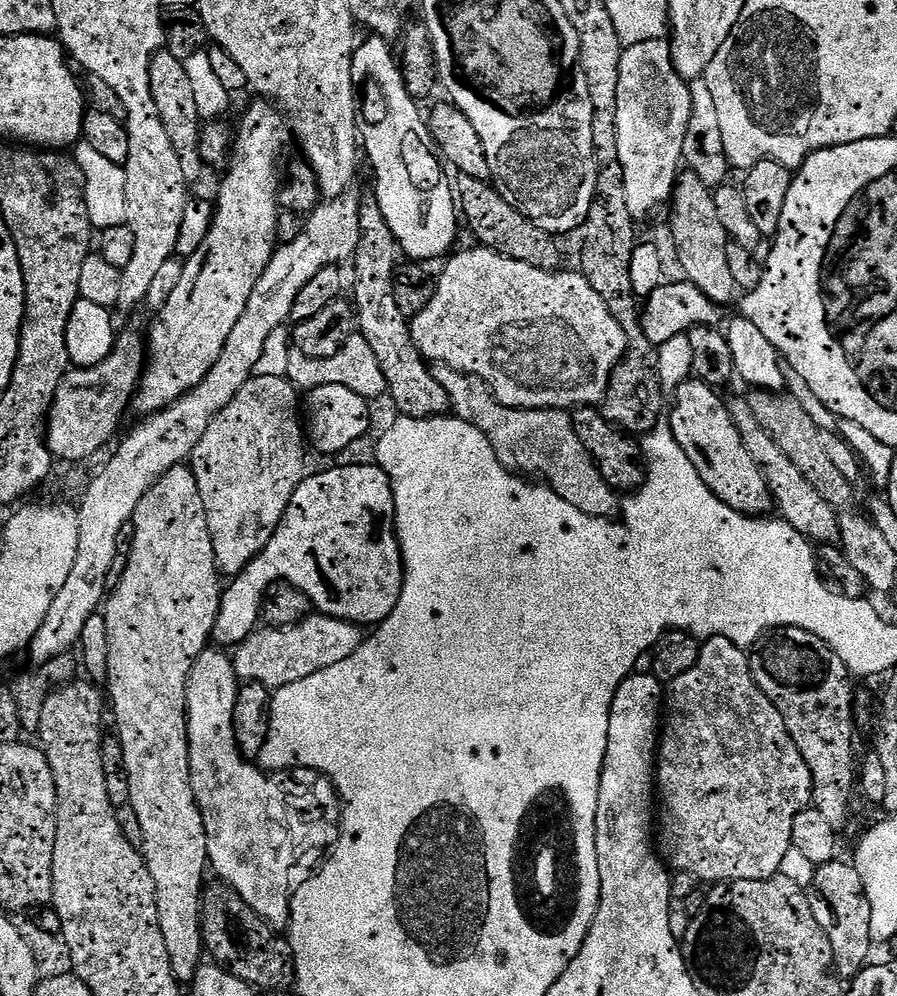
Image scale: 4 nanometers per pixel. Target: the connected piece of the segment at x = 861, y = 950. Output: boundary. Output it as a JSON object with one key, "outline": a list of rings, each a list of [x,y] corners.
{"outline":[[[837,858],[819,865],[806,891],[810,910],[814,910],[814,918],[830,942],[835,971],[841,977],[852,978],[869,963],[868,951],[874,947],[874,941],[870,934],[870,902],[864,893],[860,869],[851,863],[843,864],[842,860]]]}

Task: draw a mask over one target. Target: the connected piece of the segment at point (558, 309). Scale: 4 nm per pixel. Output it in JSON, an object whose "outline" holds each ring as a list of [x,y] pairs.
{"outline":[[[475,247],[470,249],[469,252],[457,251],[447,261],[449,264],[445,266],[444,273],[439,273],[434,294],[428,299],[424,309],[417,316],[411,317],[412,340],[418,346],[420,355],[424,357],[425,361],[445,364],[459,372],[482,378],[482,382],[488,384],[496,396],[496,401],[502,406],[575,410],[599,405],[608,389],[608,382],[612,377],[613,369],[616,368],[621,357],[624,356],[625,349],[628,348],[628,339],[622,330],[622,326],[618,326],[618,318],[614,318],[614,314],[610,314],[610,310],[606,310],[606,302],[602,302],[602,298],[598,298],[598,290],[594,290],[594,286],[590,286],[590,282],[586,282],[583,272],[579,270],[547,272],[541,268],[530,266],[526,262],[518,262],[514,258],[504,256],[502,253],[489,248]]]}

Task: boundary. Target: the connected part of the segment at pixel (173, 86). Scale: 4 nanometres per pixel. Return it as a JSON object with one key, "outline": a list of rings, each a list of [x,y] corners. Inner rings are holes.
{"outline":[[[167,50],[154,53],[150,62],[150,94],[154,94],[154,106],[158,106],[158,118],[162,118],[166,134],[170,134],[170,146],[174,146],[178,154],[184,182],[189,186],[195,185],[195,180],[202,179],[207,172],[210,172],[210,165],[200,154],[202,102],[194,98],[194,93],[190,90],[190,77],[186,75],[184,61],[174,58],[174,54],[170,54]]]}

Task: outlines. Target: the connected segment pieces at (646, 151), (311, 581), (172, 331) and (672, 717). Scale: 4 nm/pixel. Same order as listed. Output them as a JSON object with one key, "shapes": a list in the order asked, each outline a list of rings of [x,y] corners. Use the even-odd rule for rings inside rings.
{"shapes":[[[[653,38],[646,42],[629,44],[621,51],[620,65],[618,66],[618,162],[622,162],[622,178],[626,182],[626,206],[630,206],[630,214],[634,218],[648,216],[659,204],[667,205],[672,199],[672,191],[676,189],[676,178],[682,171],[683,143],[686,139],[686,130],[692,116],[692,88],[689,81],[678,74],[672,61],[672,46],[667,39]]],[[[375,462],[369,464],[344,464],[341,468],[328,468],[325,472],[316,472],[305,475],[300,485],[294,490],[294,494],[288,503],[286,514],[282,522],[276,527],[276,533],[270,538],[270,542],[248,564],[247,571],[251,572],[276,572],[277,581],[292,584],[299,592],[306,594],[313,609],[321,616],[333,616],[339,620],[348,620],[352,624],[361,626],[379,626],[385,618],[398,606],[398,598],[402,594],[404,585],[404,560],[400,557],[400,540],[396,536],[396,507],[394,506],[394,494],[390,478],[380,469]]],[[[263,98],[253,101],[240,120],[240,129],[235,129],[228,173],[220,184],[220,193],[214,196],[212,225],[208,227],[206,238],[202,238],[202,246],[198,246],[198,250],[183,261],[184,269],[178,286],[166,296],[163,306],[155,313],[152,329],[146,332],[146,363],[134,393],[134,408],[140,411],[141,417],[162,411],[202,382],[214,362],[218,362],[226,346],[226,338],[230,338],[230,330],[234,330],[238,318],[242,318],[242,310],[246,310],[246,302],[250,302],[254,286],[258,286],[272,260],[272,253],[278,247],[276,212],[282,175],[276,169],[276,159],[283,154],[288,140],[290,144],[290,129],[284,113],[275,104]]],[[[725,636],[707,637],[707,639],[700,645],[700,653],[694,662],[694,666],[690,666],[690,670],[686,670],[686,674],[678,674],[678,678],[667,681],[666,691],[662,696],[662,727],[658,732],[658,747],[654,753],[654,800],[658,805],[658,827],[654,832],[654,844],[658,849],[658,855],[669,869],[675,870],[675,868],[677,868],[678,871],[685,872],[688,876],[697,876],[700,880],[708,880],[707,882],[765,880],[766,878],[770,878],[779,873],[782,857],[786,854],[786,850],[792,847],[792,827],[794,826],[794,818],[801,810],[803,810],[803,808],[809,807],[812,803],[812,779],[810,778],[810,768],[806,766],[806,760],[802,758],[798,746],[794,746],[794,738],[790,738],[782,714],[778,714],[774,702],[770,698],[766,698],[766,694],[762,694],[762,690],[754,682],[752,671],[748,665],[748,652],[745,651],[745,649],[739,648],[734,642],[730,642],[730,638],[726,638]]]]}

